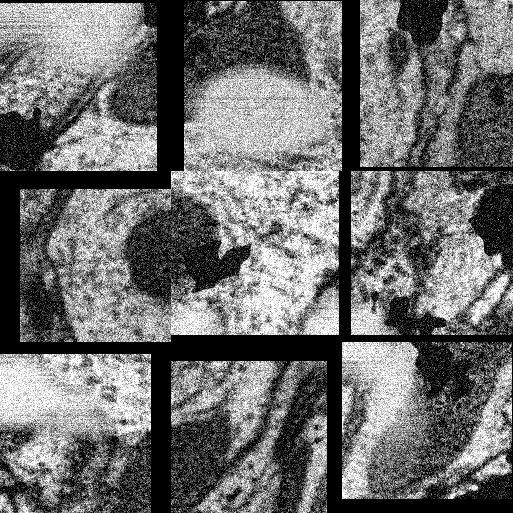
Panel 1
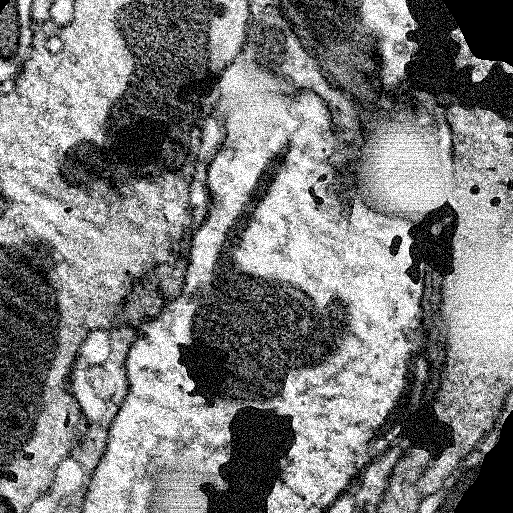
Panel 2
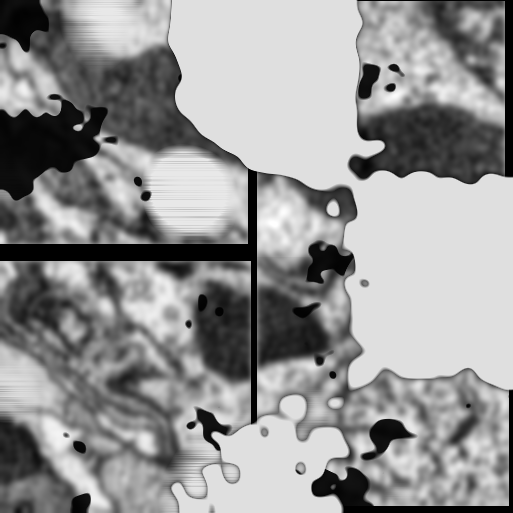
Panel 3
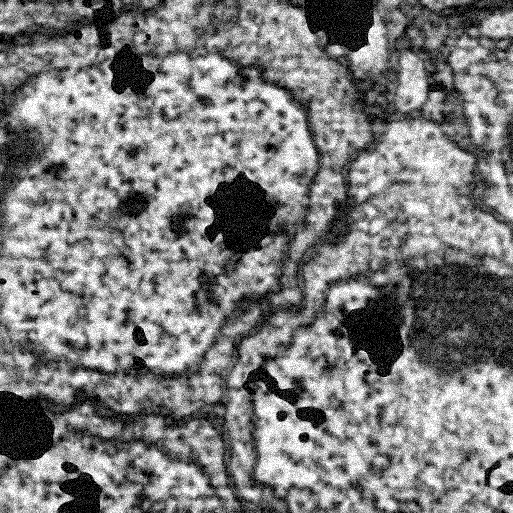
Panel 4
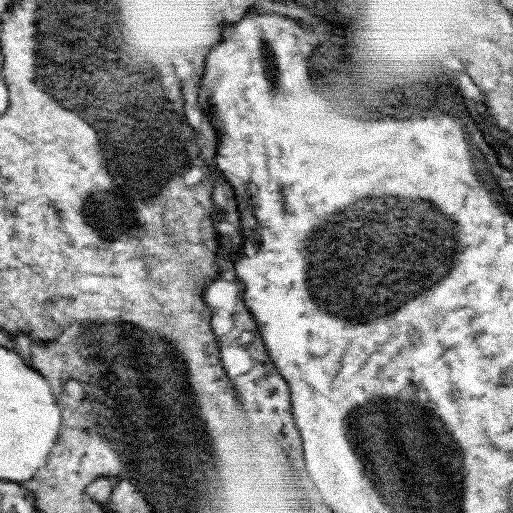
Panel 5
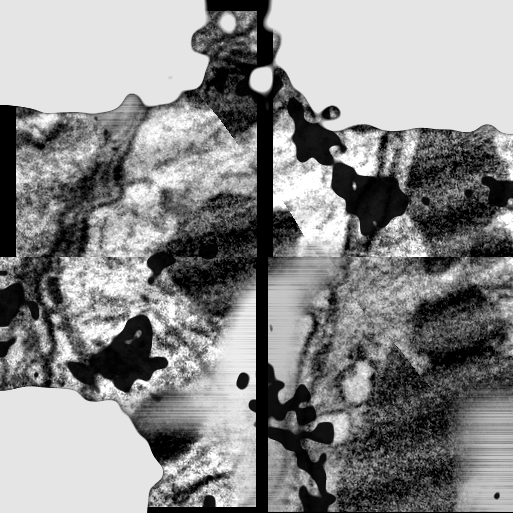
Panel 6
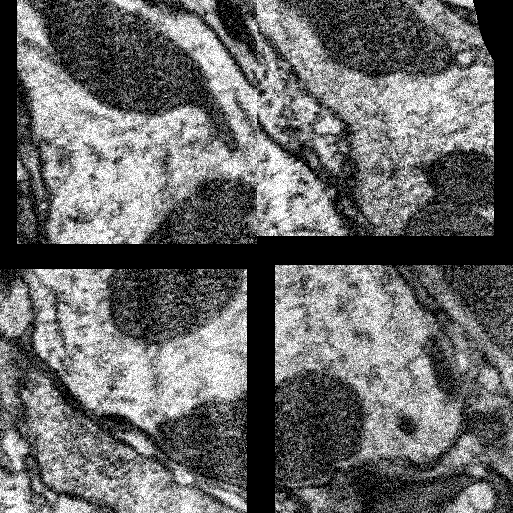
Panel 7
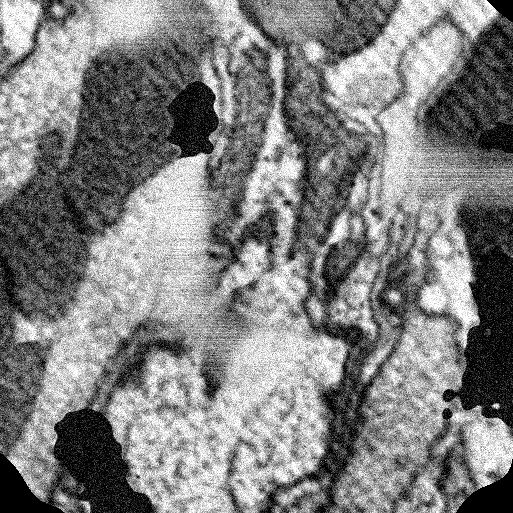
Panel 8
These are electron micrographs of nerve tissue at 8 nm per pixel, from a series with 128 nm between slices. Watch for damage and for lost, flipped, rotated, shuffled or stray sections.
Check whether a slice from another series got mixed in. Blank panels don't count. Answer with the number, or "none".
4

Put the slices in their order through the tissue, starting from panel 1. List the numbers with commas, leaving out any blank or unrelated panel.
1, 7, 5, 2, 6, 3, 8

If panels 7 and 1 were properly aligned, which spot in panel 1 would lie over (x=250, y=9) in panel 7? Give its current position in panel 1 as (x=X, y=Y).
(x=293, y=489)

